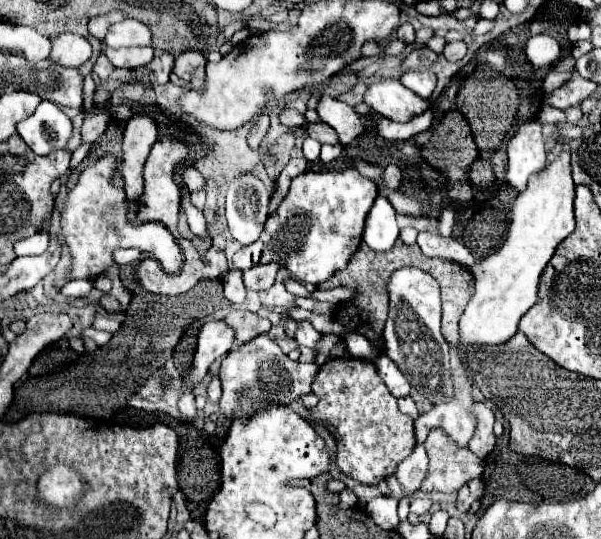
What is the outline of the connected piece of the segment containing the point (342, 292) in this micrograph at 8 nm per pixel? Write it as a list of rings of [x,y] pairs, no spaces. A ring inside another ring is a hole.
[[[339,286],[339,288],[335,288],[335,290],[315,290],[311,298],[321,300],[321,302],[331,302],[331,304],[335,304],[335,306],[341,306],[341,304],[345,304],[349,298],[355,298],[355,296],[357,296],[357,292],[351,292],[351,288]]]

